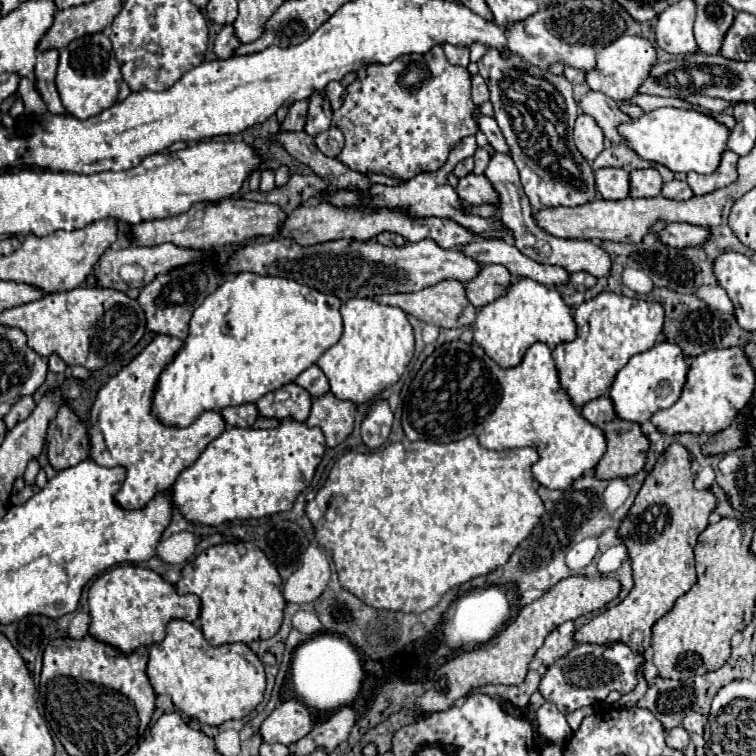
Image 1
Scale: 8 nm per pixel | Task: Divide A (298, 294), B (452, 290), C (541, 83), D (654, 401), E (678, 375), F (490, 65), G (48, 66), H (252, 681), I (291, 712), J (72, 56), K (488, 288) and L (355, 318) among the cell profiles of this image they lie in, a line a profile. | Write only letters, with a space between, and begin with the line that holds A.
A
B
C F
D E
G
H
I
J
K
L

